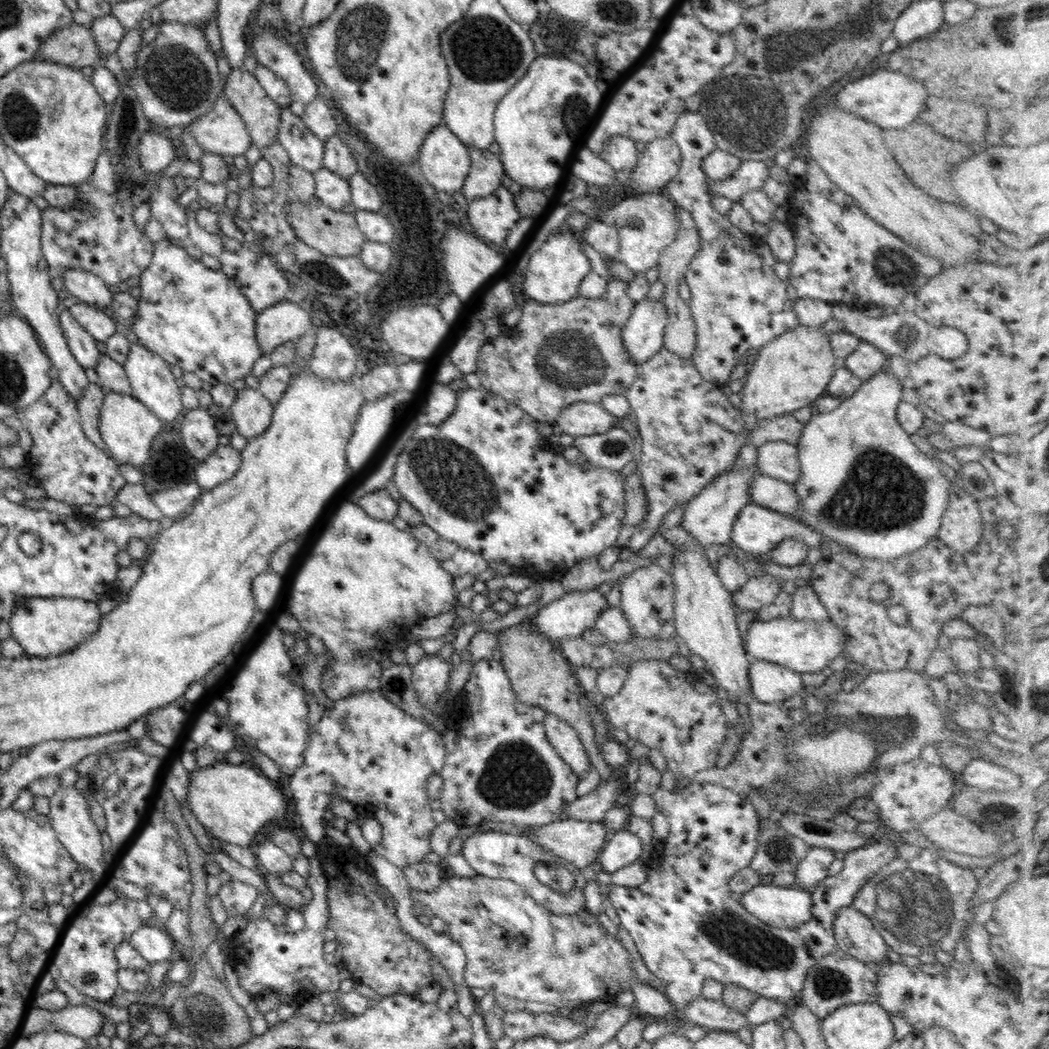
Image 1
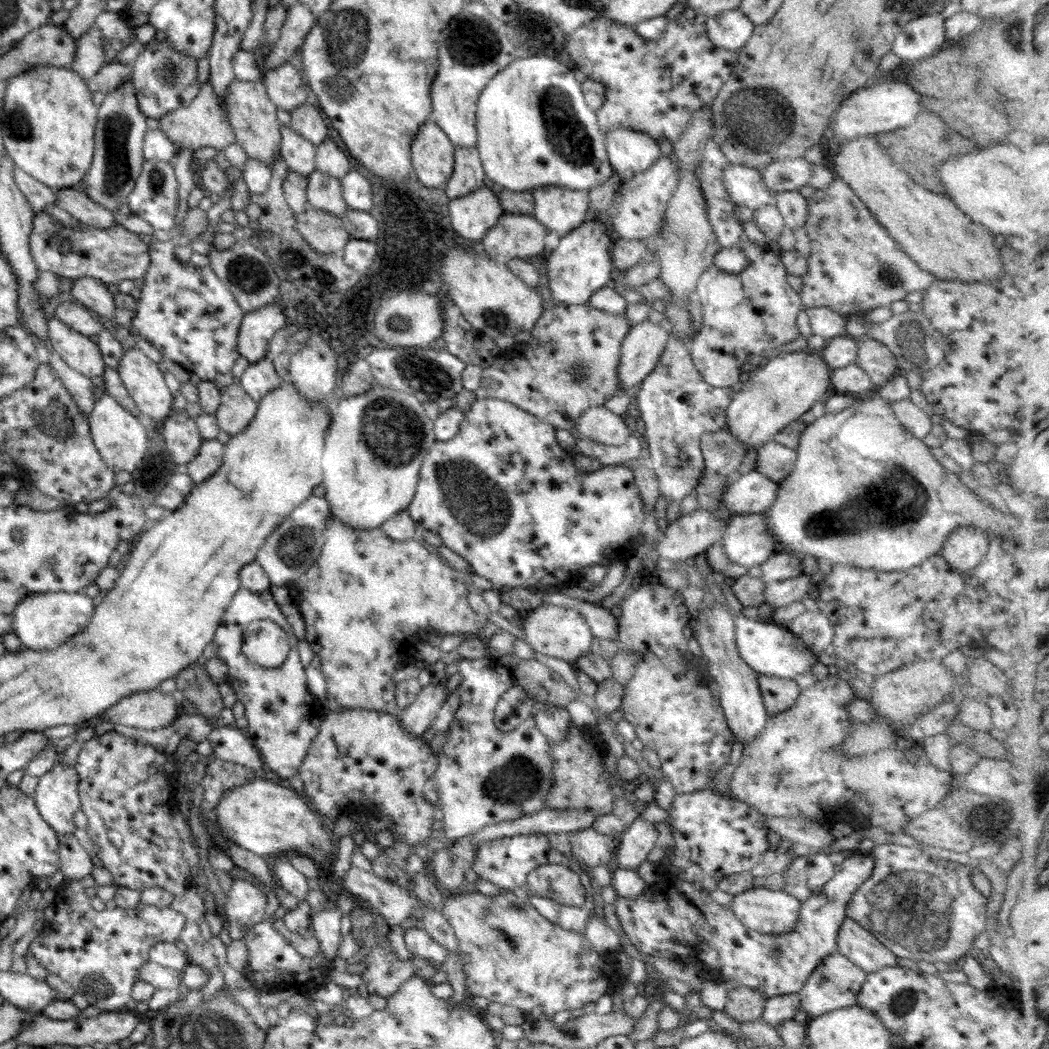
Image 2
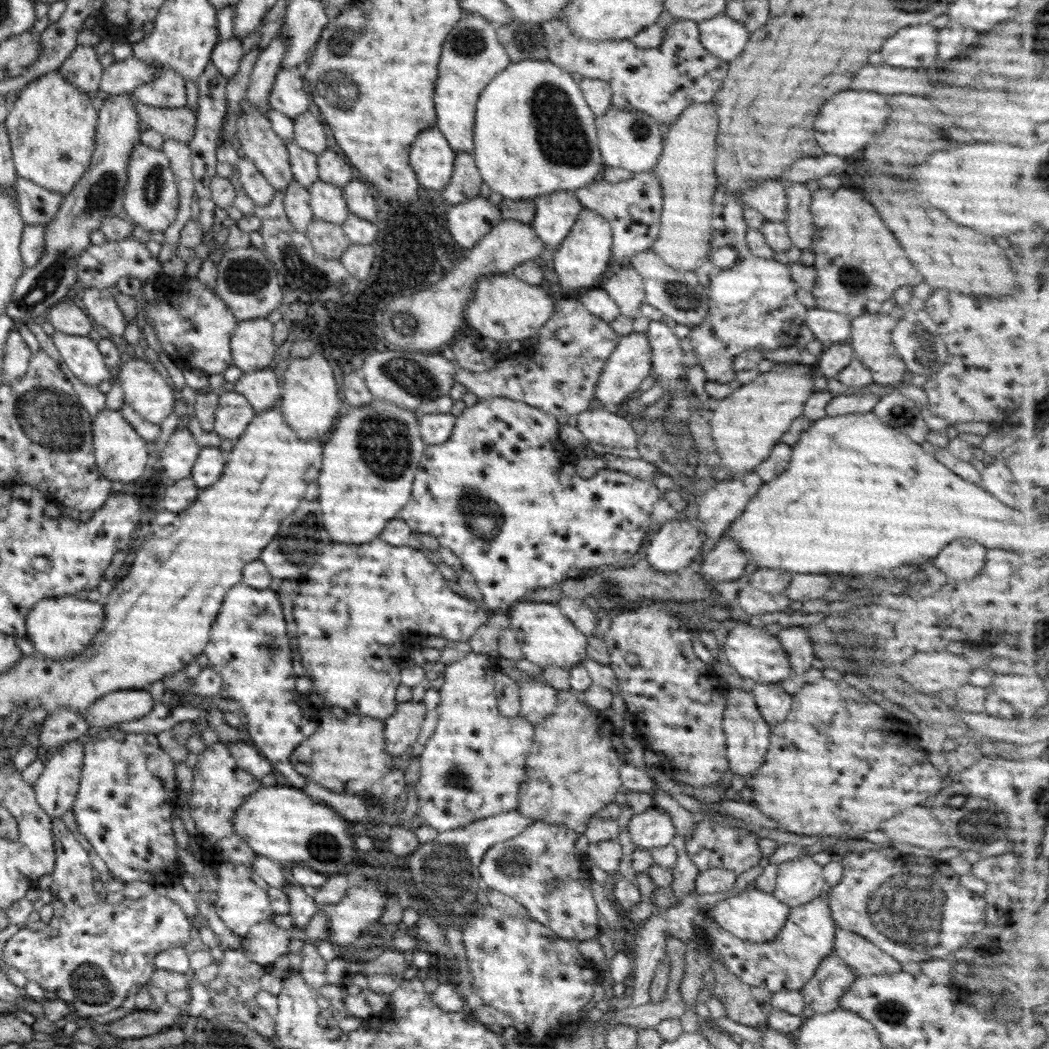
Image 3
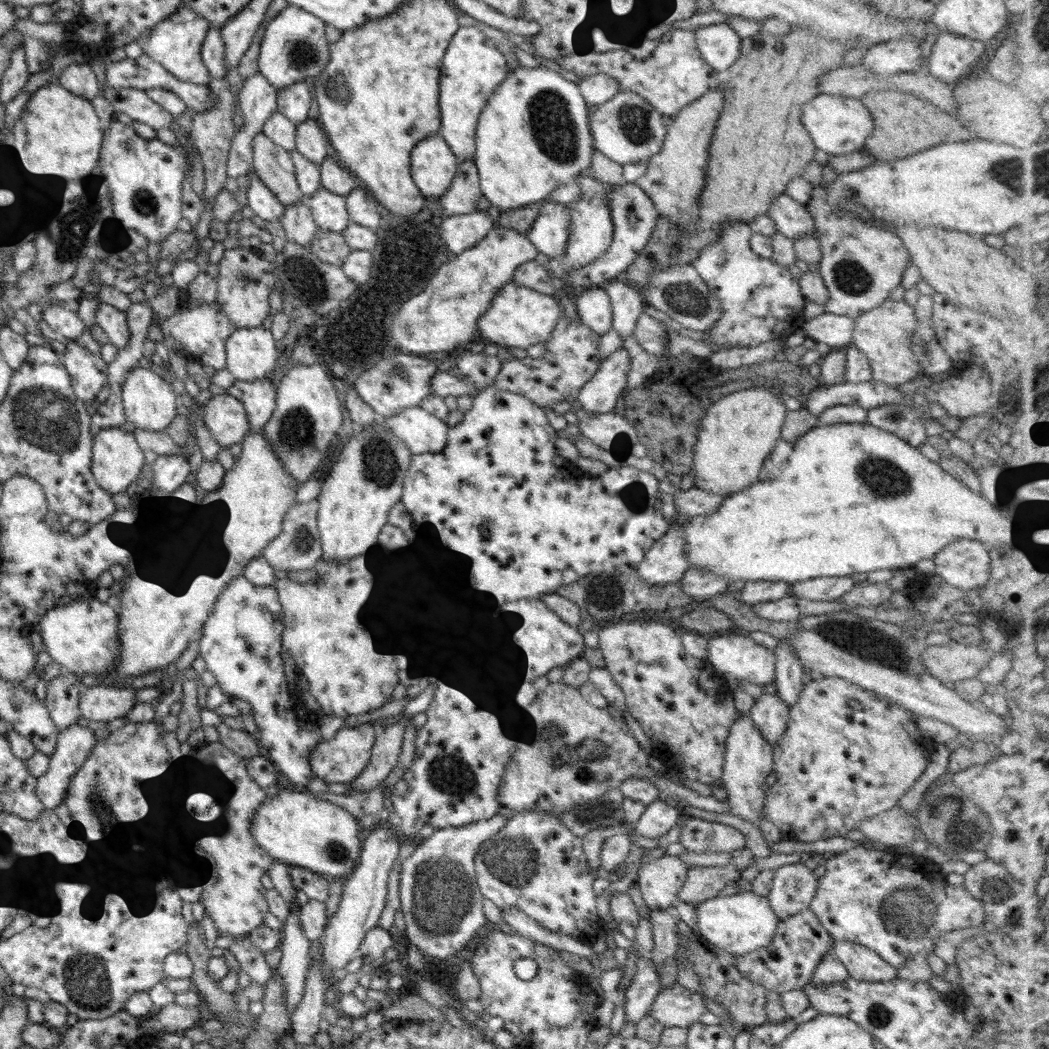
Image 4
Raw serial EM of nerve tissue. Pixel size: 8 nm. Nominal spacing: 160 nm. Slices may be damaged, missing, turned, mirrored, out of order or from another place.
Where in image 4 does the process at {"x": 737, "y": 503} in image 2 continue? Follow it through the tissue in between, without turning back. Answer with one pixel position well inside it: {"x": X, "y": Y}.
{"x": 695, "y": 502}

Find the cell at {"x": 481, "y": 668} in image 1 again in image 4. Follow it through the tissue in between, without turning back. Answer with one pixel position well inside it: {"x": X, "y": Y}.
{"x": 461, "y": 754}

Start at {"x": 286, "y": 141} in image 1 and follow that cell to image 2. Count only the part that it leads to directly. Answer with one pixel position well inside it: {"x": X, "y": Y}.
{"x": 299, "y": 156}

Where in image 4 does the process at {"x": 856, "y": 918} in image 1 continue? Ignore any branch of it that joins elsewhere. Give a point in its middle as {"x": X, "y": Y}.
{"x": 865, "y": 965}

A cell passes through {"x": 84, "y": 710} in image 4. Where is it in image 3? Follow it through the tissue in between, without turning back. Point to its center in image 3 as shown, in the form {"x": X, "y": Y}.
{"x": 113, "y": 709}

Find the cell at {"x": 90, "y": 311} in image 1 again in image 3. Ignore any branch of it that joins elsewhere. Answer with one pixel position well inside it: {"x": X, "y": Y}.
{"x": 66, "y": 317}

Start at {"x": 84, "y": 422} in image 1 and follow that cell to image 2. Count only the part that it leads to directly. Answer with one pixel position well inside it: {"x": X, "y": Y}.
{"x": 80, "y": 386}

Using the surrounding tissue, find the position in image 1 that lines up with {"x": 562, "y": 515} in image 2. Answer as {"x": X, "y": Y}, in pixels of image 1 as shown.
{"x": 550, "y": 507}

